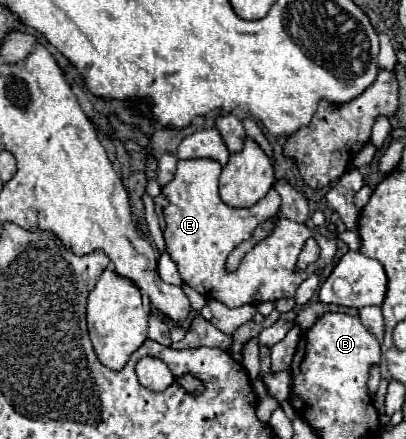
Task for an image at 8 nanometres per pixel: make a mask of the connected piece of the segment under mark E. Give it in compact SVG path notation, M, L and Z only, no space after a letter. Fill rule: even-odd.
M197 158L197 160L179 160L177 164L177 172L175 172L175 178L161 190L167 200L169 200L169 206L163 208L163 214L165 214L165 230L163 230L163 236L165 236L165 244L167 244L167 250L171 254L171 258L177 262L177 268L179 268L179 274L183 278L183 282L191 288L195 288L199 294L203 294L207 300L219 300L223 302L225 306L243 306L243 304L259 304L263 300L271 300L271 302L277 302L281 298L293 298L299 284L309 276L313 274L315 270L327 266L333 262L333 256L337 252L337 240L335 238L325 238L321 236L319 232L313 232L309 230L305 224L299 224L295 220L279 220L273 234L269 238L265 238L263 242L259 242L251 252L247 252L239 264L239 268L235 272L227 272L225 268L225 262L227 256L243 242L243 240L249 240L253 230L257 228L257 224L265 222L267 218L275 216L279 212L279 206L281 206L281 200L279 200L279 194L271 188L271 192L259 200L259 204L255 204L253 208L231 208L227 204L221 202L219 198L219 192L217 192L217 178L219 178L219 172L221 172L221 164L215 162L215 160L207 160L207 158ZM309 238L315 238L315 242L319 244L319 258L317 262L309 264L305 270L297 270L297 260L299 260L299 254L305 246L305 242Z

